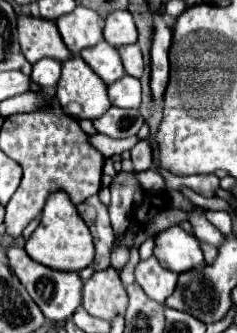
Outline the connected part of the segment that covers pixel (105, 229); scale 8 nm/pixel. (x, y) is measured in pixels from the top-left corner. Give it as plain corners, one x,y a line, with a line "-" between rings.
93,194
93,198
87,198
85,202
81,202
81,206
77,206
77,210
95,238
97,254
95,254
93,266
97,270
103,270
109,266
109,254
111,254
111,246
113,246
113,228
109,222
109,212
107,212
105,204
101,204
97,194

